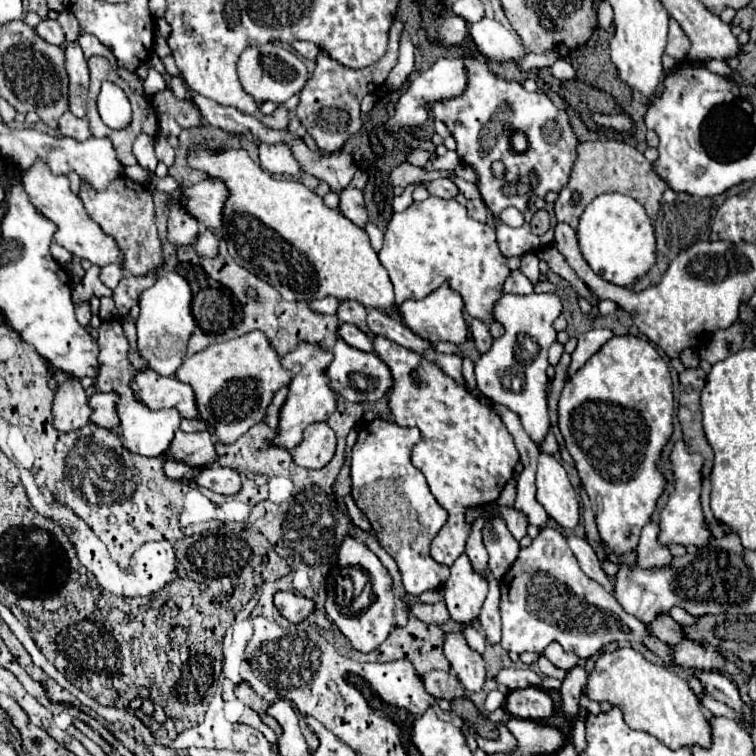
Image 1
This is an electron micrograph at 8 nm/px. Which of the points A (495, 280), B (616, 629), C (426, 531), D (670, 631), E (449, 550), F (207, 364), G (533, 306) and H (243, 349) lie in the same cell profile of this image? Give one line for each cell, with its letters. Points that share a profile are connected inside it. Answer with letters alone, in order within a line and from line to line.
A
B
C
D
E
F H
G

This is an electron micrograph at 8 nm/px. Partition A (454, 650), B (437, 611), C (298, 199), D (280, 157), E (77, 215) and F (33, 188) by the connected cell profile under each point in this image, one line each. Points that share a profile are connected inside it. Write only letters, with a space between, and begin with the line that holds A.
A
B
C
D
E F

